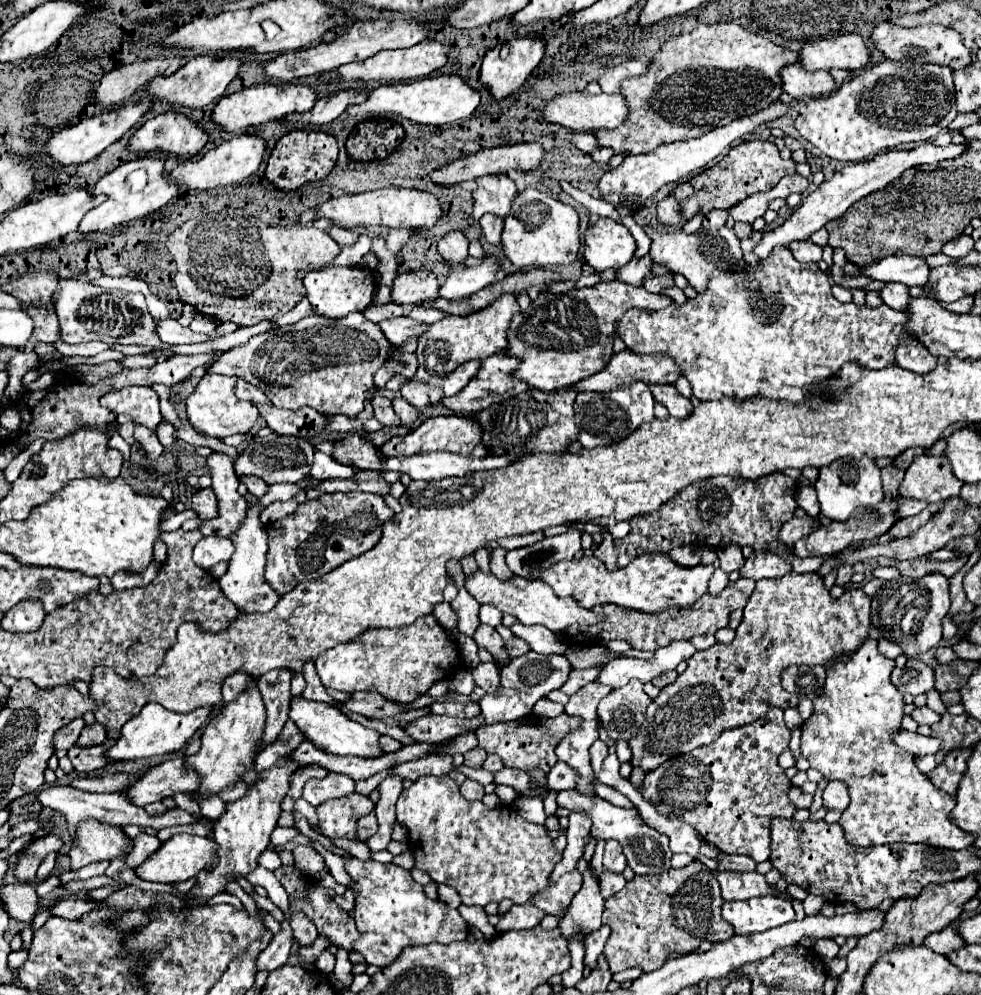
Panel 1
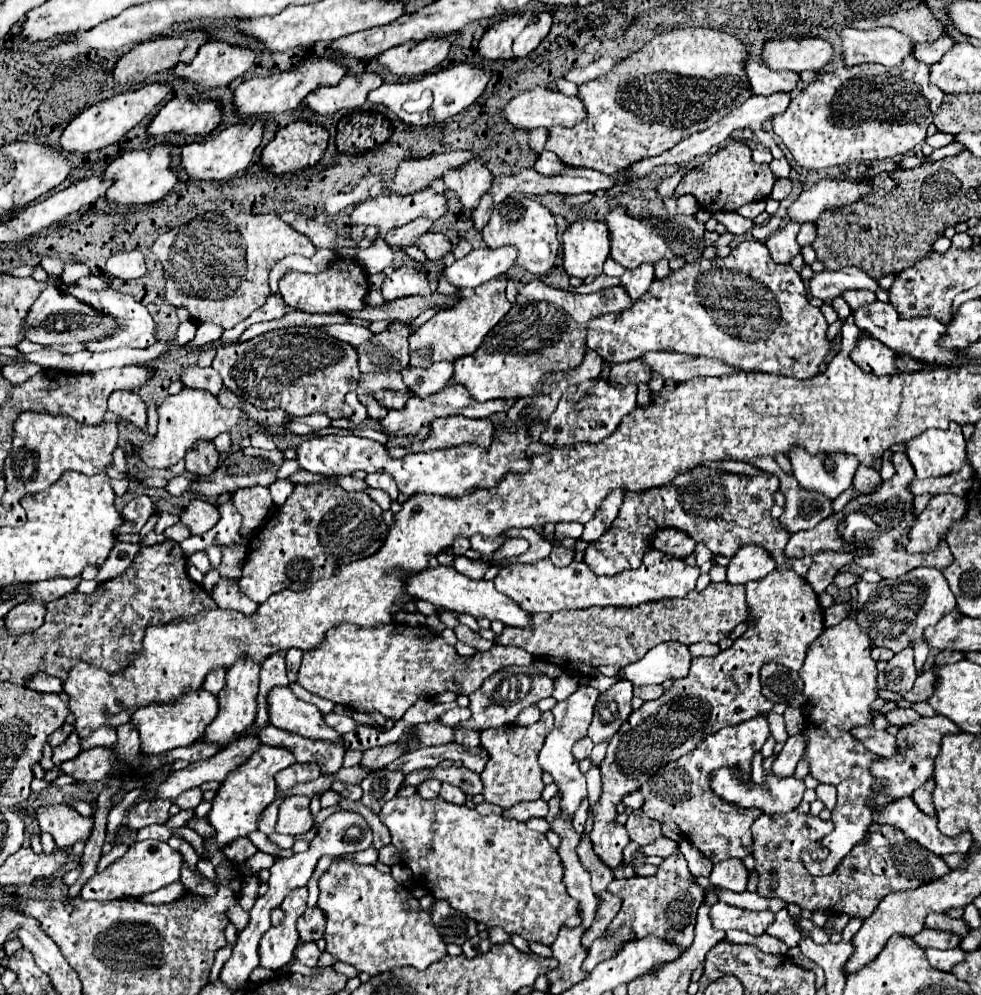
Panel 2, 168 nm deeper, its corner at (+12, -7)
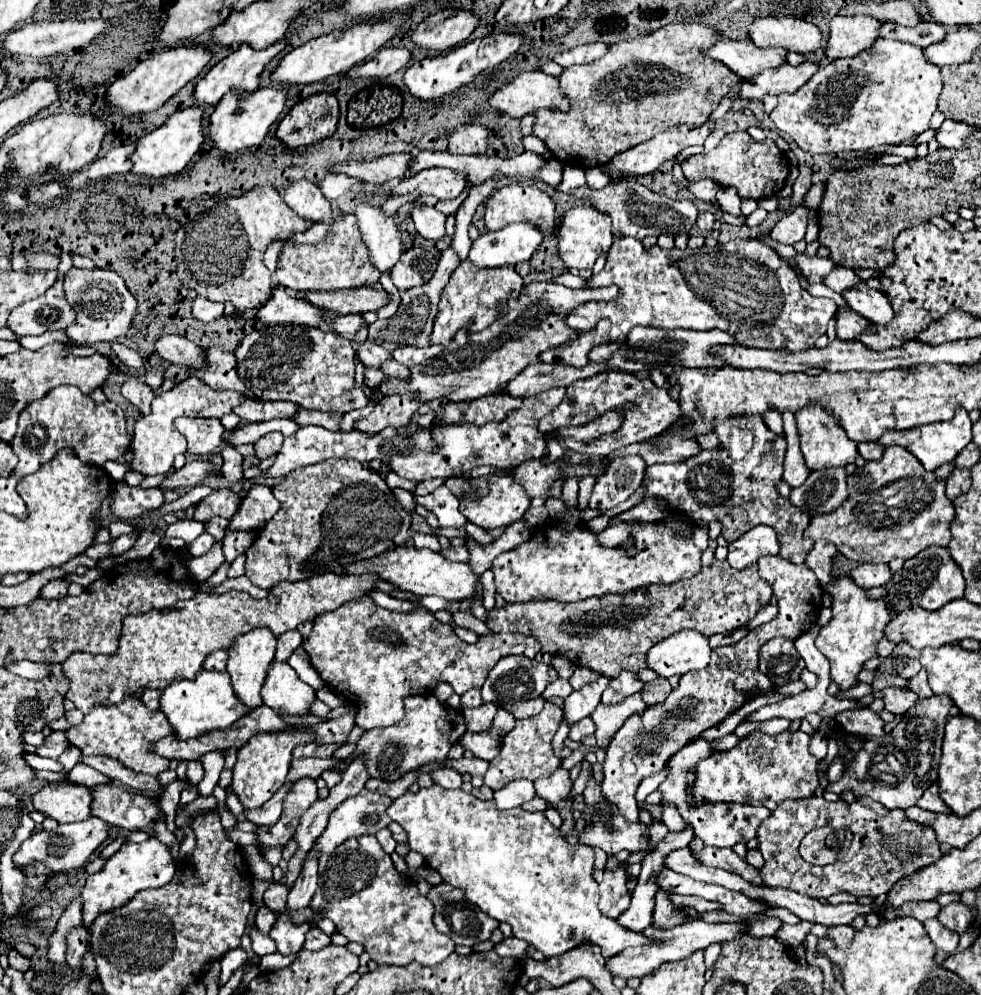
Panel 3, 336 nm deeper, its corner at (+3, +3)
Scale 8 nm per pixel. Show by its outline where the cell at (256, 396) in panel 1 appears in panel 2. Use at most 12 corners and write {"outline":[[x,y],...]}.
{"outline":[[188,366],[180,380],[186,388],[220,394],[224,380],[214,368]]}

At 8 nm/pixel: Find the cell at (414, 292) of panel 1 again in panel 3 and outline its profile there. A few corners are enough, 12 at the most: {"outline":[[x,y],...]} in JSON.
{"outline":[[423,248],[405,250],[391,272],[399,292],[423,286],[437,258]]}

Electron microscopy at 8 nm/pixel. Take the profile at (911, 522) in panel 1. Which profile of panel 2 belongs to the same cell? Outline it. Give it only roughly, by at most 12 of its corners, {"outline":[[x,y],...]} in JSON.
{"outline":[[818,552],[808,584],[822,594],[832,578],[864,552]]}

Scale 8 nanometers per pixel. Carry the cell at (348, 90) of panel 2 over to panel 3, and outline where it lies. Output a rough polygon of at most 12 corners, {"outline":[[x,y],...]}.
{"outline":[[385,46],[349,70],[353,78],[385,78],[411,60],[411,50]]}

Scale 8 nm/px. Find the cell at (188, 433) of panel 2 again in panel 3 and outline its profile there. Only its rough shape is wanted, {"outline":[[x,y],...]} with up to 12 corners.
{"outline":[[187,378],[155,396],[133,428],[131,470],[167,474],[187,440],[177,416],[231,414],[233,390]]}

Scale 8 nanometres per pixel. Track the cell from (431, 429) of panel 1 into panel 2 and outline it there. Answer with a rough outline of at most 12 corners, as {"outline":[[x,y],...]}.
{"outline":[[464,416],[436,418],[420,450],[460,444],[488,448],[492,422]]}

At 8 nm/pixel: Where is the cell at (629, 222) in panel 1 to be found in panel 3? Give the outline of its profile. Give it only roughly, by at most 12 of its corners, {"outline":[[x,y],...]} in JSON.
{"outline":[[624,237],[565,316],[719,330],[809,350],[838,308],[757,238],[645,248]]}

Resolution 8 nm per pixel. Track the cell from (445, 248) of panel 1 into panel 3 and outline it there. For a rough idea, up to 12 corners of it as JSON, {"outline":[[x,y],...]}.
{"outline":[[413,206],[411,218],[423,238],[445,236],[445,214]]}

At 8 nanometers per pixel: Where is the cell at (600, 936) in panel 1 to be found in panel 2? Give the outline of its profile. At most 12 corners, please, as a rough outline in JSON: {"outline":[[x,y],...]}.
{"outline":[[604,892],[596,918],[582,936],[582,946],[590,948],[604,936],[608,924],[620,910],[620,898]]}

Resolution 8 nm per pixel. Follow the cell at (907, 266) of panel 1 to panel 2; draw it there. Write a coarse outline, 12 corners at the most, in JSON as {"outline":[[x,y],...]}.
{"outline":[[862,268],[820,272],[810,294],[832,302],[846,290],[882,290]]}

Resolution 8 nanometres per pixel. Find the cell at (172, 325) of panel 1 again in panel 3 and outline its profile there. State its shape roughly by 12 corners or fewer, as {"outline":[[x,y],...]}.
{"outline":[[71,268],[65,298],[73,344],[111,342],[137,300],[117,272]]}

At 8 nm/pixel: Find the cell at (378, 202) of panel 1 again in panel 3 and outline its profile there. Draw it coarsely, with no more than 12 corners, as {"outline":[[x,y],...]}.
{"outline":[[429,168],[403,178],[393,194],[419,190],[439,200],[457,198],[467,174]]}

